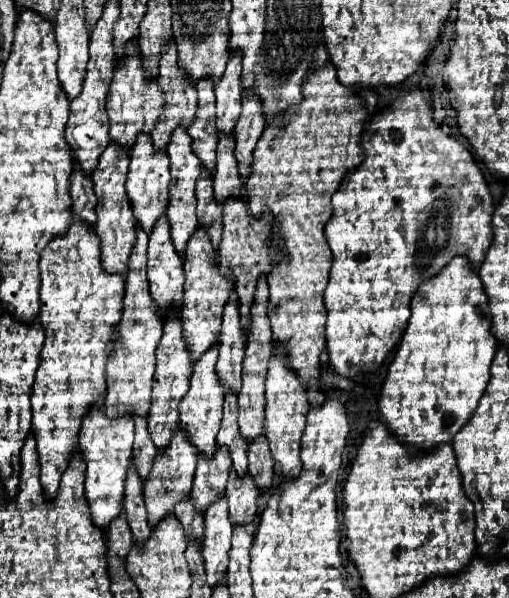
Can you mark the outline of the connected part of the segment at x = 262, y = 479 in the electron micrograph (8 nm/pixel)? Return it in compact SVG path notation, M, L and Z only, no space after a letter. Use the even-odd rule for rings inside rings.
M265 436L259 440L253 440L249 444L249 476L253 476L253 482L259 490L271 488L273 482L273 456L269 452Z

